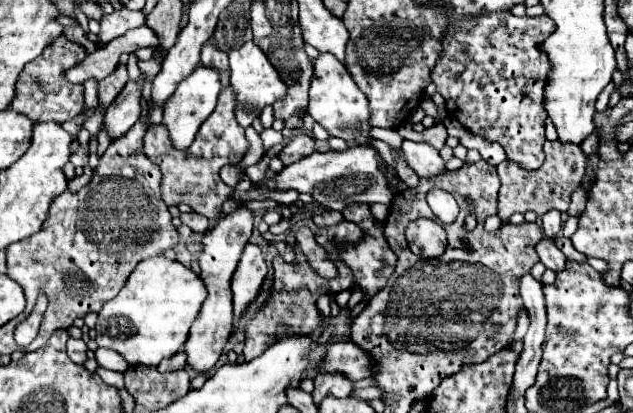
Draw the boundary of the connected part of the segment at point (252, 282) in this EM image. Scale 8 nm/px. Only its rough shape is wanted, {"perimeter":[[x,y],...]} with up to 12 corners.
{"perimeter":[[248,243],[232,277],[234,329],[260,293],[268,267]]}

